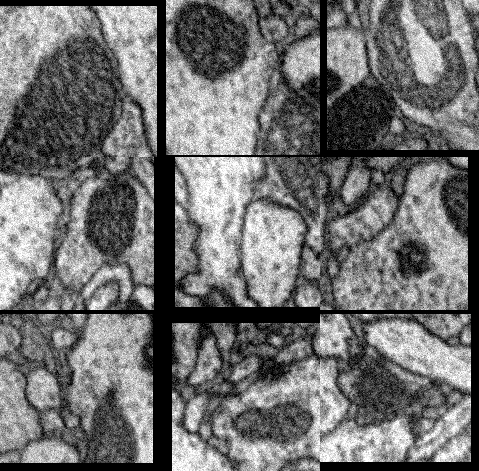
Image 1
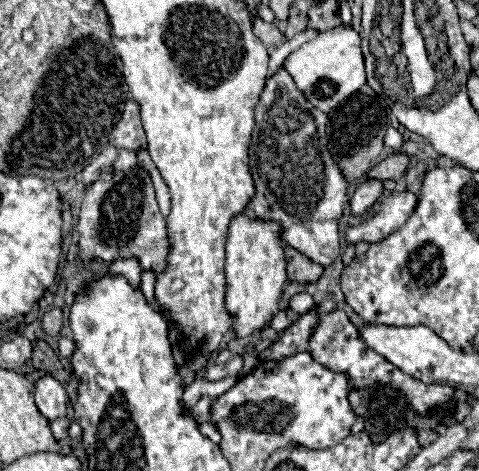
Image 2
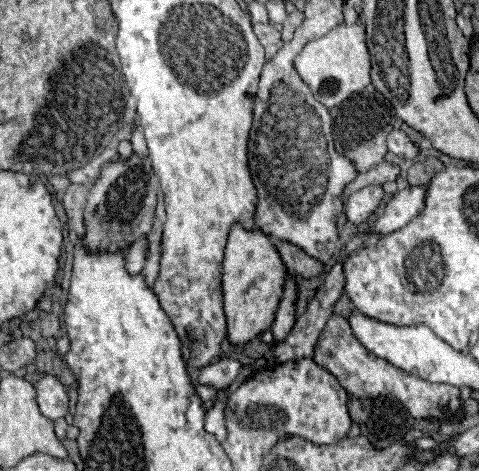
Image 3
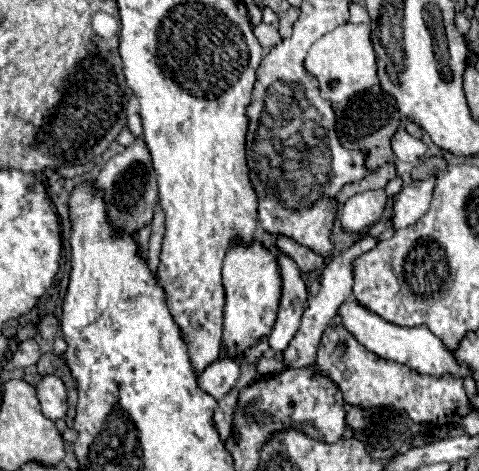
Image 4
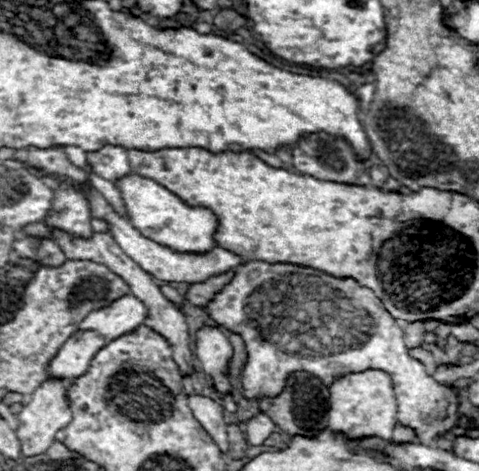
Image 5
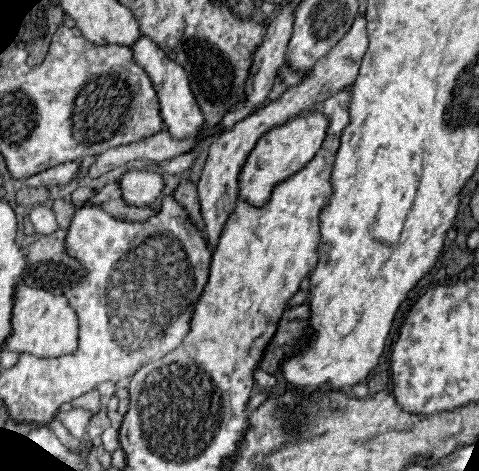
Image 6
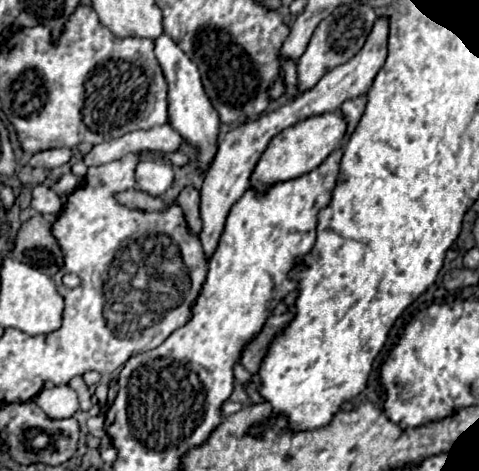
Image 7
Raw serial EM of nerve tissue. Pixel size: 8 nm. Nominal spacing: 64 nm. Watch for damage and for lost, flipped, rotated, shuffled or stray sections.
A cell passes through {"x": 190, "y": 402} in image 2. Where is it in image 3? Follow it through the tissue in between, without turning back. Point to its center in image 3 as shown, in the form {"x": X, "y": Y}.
{"x": 204, "y": 392}

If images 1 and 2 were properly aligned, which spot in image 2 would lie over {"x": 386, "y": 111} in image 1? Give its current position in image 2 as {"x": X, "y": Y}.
{"x": 379, "y": 119}

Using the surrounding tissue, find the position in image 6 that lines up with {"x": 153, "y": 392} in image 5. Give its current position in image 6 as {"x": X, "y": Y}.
{"x": 100, "y": 123}

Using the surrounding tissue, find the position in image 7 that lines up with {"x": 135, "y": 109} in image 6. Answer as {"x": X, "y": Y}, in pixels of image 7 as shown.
{"x": 147, "y": 99}

